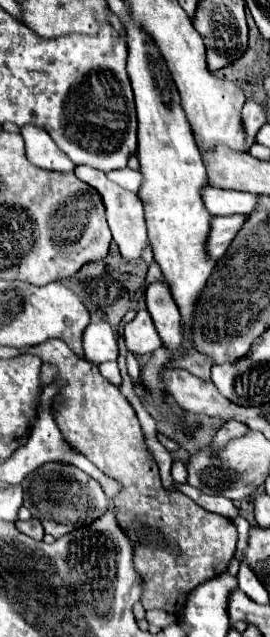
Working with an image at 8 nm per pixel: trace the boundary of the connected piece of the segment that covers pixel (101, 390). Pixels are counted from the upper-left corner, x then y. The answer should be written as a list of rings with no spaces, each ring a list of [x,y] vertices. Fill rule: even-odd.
[[[60,339],[24,349],[24,353],[34,353],[58,367],[58,377],[66,379],[66,387],[60,391],[64,405],[56,413],[56,423],[64,439],[122,487],[112,503],[118,527],[134,547],[134,569],[144,581],[140,599],[144,609],[148,611],[150,603],[162,601],[162,605],[154,607],[172,615],[178,609],[178,615],[182,615],[188,593],[200,583],[218,577],[228,567],[238,541],[236,525],[228,517],[202,509],[184,493],[162,487],[158,465],[144,441],[132,405],[118,387],[100,375],[94,363],[68,351],[68,345]]]

